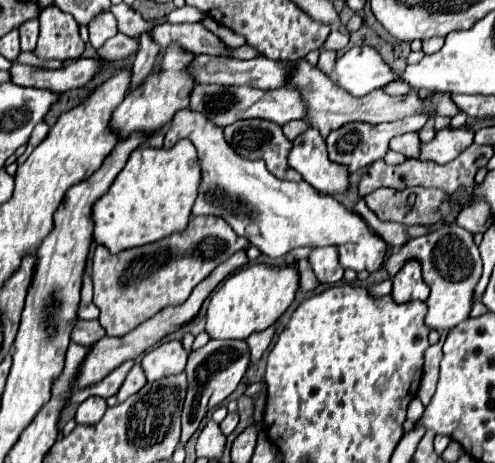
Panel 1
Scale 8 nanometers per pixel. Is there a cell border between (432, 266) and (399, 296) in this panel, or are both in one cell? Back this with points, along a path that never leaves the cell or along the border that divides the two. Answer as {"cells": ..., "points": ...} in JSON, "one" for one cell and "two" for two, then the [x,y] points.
{"cells":"two","points":[[393,279],[409,260],[420,262],[423,280],[430,288],[429,302],[427,302]]}

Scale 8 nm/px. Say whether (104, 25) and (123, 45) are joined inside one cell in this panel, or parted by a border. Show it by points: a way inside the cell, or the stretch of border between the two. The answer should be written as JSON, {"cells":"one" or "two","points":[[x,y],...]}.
{"cells":"two","points":[[97,50],[99,50],[99,48],[102,48],[103,44],[107,42],[109,38],[116,36],[116,33],[118,33]]}

